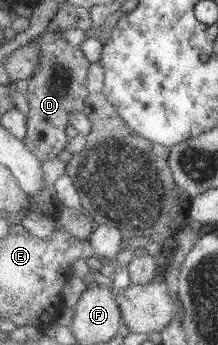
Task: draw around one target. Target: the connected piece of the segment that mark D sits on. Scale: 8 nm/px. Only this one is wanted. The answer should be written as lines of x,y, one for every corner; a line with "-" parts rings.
45,29
29,43
35,43
39,47
41,61
33,79
27,81
29,111
28,134
25,142
31,153
45,163
55,159
63,149
67,148
70,141
67,138
70,115
74,112
83,112
86,108
86,99
90,94
87,87
87,73
89,73
91,61
81,51
81,47
71,45
61,31

